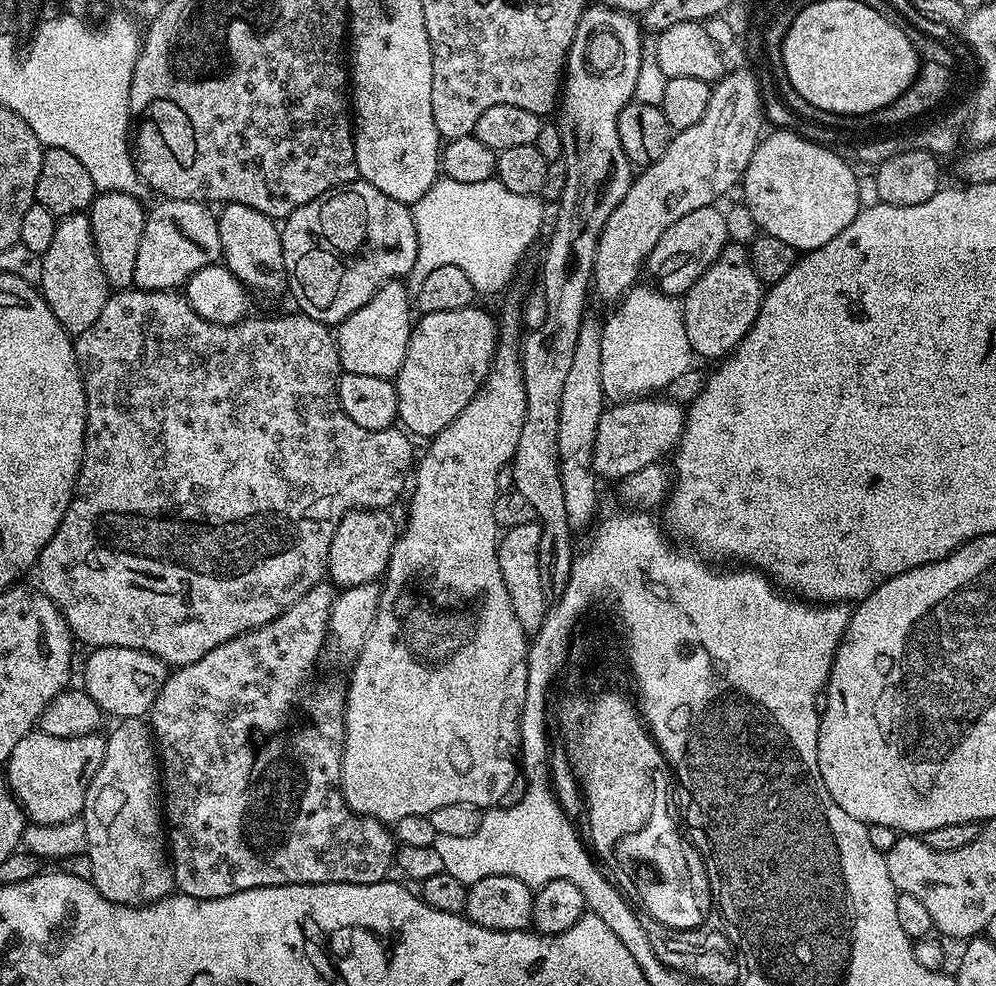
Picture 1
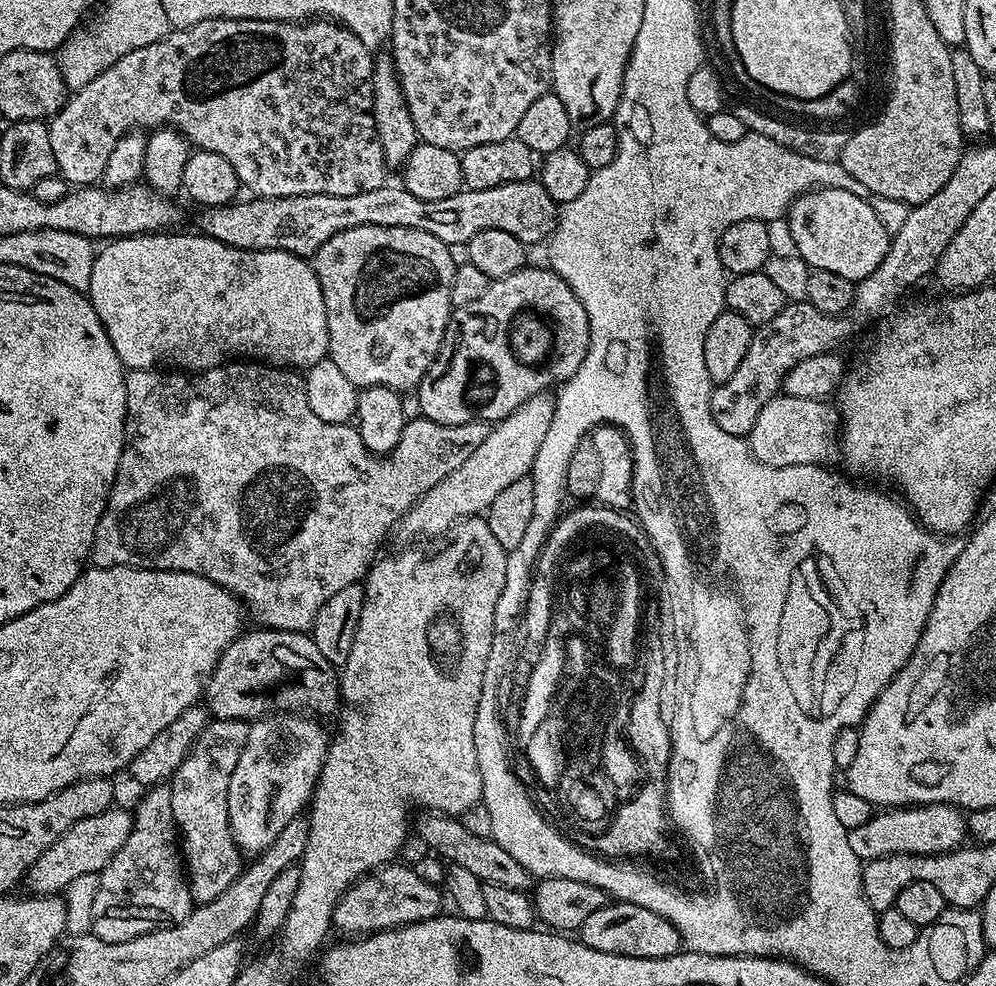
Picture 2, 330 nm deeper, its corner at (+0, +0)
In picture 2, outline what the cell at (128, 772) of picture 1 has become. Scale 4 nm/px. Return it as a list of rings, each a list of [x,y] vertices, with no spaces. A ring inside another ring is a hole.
[[[157,784],[145,792],[148,793],[132,812],[132,829],[126,842],[122,842],[122,850],[98,874],[100,889],[94,898],[91,935],[111,944],[132,940],[156,928],[182,924],[194,907],[170,806],[171,787]]]

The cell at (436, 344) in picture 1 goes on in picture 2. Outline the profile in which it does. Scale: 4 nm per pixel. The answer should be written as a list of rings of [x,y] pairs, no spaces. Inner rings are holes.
[[[525,266],[519,268],[517,272],[510,274],[504,280],[491,281],[486,294],[482,294],[482,298],[477,298],[476,301],[470,302],[470,306],[453,308],[452,317],[448,319],[448,329],[444,335],[443,342],[440,344],[440,353],[436,355],[436,360],[430,366],[428,373],[422,378],[418,389],[418,395],[420,395],[419,415],[423,419],[433,420],[446,426],[458,426],[466,422],[474,422],[475,420],[483,420],[485,422],[504,420],[511,412],[518,410],[518,406],[522,406],[522,402],[534,398],[539,392],[546,392],[563,385],[576,373],[578,366],[582,366],[582,358],[586,358],[588,347],[590,346],[588,315],[586,310],[582,310],[582,302],[578,302],[574,290],[570,290],[570,286],[566,286],[566,282],[561,276],[557,272],[552,271],[551,267],[543,267],[531,268],[531,266]]]

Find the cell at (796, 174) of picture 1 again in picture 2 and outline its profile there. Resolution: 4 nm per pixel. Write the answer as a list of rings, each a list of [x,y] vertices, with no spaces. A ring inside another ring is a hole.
[[[814,188],[803,192],[788,209],[787,220],[795,255],[801,256],[817,272],[838,274],[859,282],[874,274],[882,258],[886,258],[890,234],[878,222],[878,214],[862,198],[850,194],[850,190]]]

